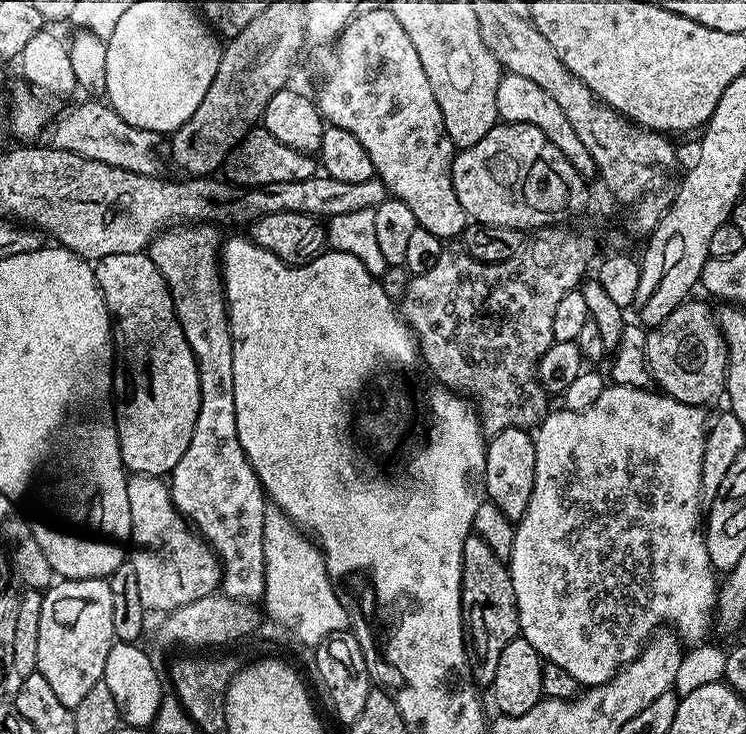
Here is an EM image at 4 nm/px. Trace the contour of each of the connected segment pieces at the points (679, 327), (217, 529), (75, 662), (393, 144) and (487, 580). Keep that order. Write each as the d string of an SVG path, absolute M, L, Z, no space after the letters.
M696 299L685 300L659 326L647 333L644 352L648 356L651 379L655 383L657 380L667 395L683 404L709 406L726 392L728 343L724 340L714 308L712 312L710 305Z
M188 222L183 226L172 226L161 234L153 235L147 249L147 255L152 257L153 262L158 266L162 278L167 282L168 289L172 295L172 301L176 307L176 317L186 334L186 342L190 342L192 353L198 366L198 382L200 383L200 405L198 406L198 422L194 422L194 434L190 438L190 446L186 446L186 454L178 462L178 466L170 474L170 487L172 489L172 502L176 509L180 511L193 525L198 527L202 536L212 545L213 552L220 557L222 565L222 592L223 595L243 600L245 602L259 601L264 594L264 555L262 554L262 518L266 507L266 489L260 483L260 477L256 474L256 469L246 458L242 450L242 442L238 442L238 422L234 414L234 354L232 353L232 331L228 325L228 299L224 296L224 281L222 279L222 236L215 232L213 225L208 222Z
M57 579L44 592L42 618L38 618L38 662L36 670L46 678L62 706L73 709L83 696L103 680L106 654L116 640L112 621L112 596L107 579Z
M386 6L384 8L370 8L360 14L359 12L355 13L335 37L335 40L321 48L324 49L317 54L312 66L315 74L321 79L317 92L314 92L314 99L317 106L320 107L321 116L331 127L350 130L350 134L354 134L354 138L358 138L358 142L362 142L362 147L366 150L366 154L370 154L370 162L376 171L375 179L382 181L388 187L389 197L406 202L406 206L410 206L410 210L414 210L414 218L419 227L426 228L430 230L430 234L441 238L456 236L460 231L461 235L469 227L470 221L462 210L462 202L458 202L458 194L454 194L454 182L452 181L454 147L446 132L446 126L443 124L442 111L439 110L438 102L434 98L430 80L426 76L422 62L419 61L418 52L411 43L411 39L407 37L406 30L399 25L398 18Z
M475 534L464 540L460 608L464 611L464 631L475 683L481 689L491 689L494 670L498 670L498 658L502 650L506 650L506 642L520 635L520 619L509 567L496 557L490 546L486 546L483 538Z

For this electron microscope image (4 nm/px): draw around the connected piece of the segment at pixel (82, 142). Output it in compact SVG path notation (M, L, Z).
M88 100L85 104L74 105L69 112L62 113L53 124L51 121L47 125L47 136L47 143L53 148L70 150L82 158L106 162L110 166L118 166L122 170L130 170L143 176L157 175L157 133L130 126L130 122L126 122L126 118L118 115L107 103L99 104L96 100Z

